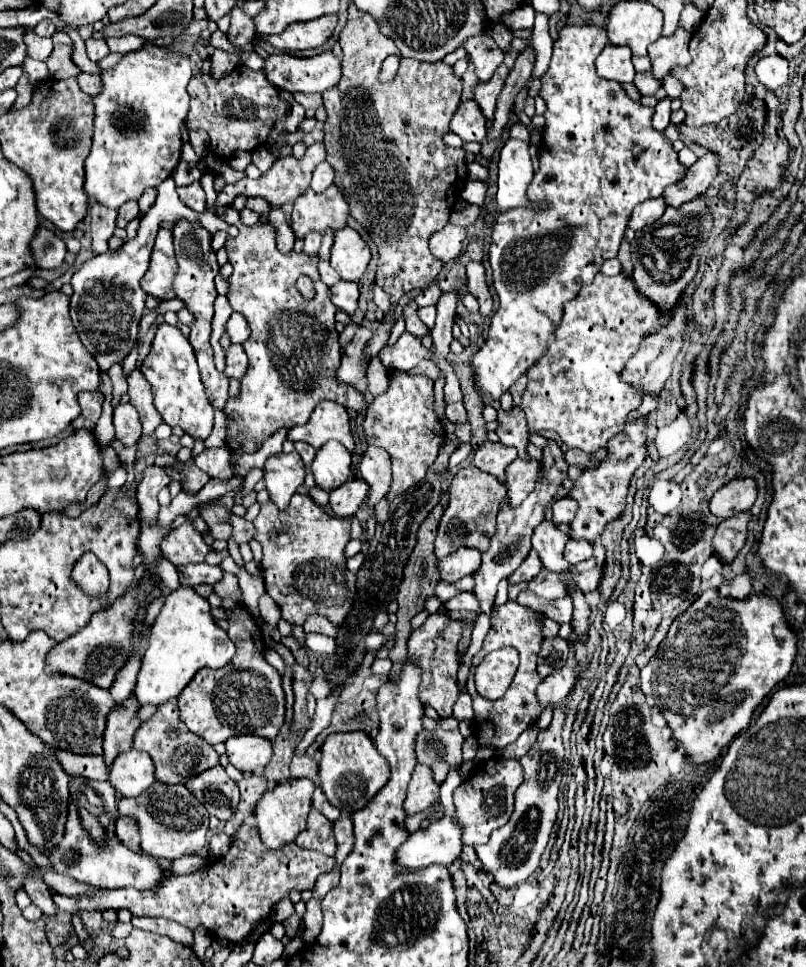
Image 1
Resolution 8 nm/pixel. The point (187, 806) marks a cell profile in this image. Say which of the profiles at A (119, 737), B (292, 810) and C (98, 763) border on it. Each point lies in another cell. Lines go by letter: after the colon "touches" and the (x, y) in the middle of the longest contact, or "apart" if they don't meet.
A: apart
B: apart
C: apart

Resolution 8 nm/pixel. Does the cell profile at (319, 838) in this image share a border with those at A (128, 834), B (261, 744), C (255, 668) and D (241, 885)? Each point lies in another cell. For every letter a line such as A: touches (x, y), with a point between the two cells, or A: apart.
A: apart
B: apart
C: apart
D: touches (313, 849)

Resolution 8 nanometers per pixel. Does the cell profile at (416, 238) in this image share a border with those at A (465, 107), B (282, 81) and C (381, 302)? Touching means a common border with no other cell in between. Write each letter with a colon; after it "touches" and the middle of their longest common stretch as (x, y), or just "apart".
A: touches (452, 115)
B: touches (338, 80)
C: touches (386, 293)

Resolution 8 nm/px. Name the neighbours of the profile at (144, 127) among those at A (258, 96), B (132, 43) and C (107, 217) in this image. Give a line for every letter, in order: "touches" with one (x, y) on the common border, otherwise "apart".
A: touches (189, 98)
B: touches (137, 49)
C: touches (104, 205)

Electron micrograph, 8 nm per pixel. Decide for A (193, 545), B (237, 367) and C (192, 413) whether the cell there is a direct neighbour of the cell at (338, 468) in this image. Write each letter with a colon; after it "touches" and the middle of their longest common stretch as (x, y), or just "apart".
A: apart
B: apart
C: apart

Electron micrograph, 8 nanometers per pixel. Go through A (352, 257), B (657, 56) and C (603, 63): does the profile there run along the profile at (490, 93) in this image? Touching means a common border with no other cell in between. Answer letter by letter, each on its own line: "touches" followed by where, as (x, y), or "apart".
A: apart
B: apart
C: apart

